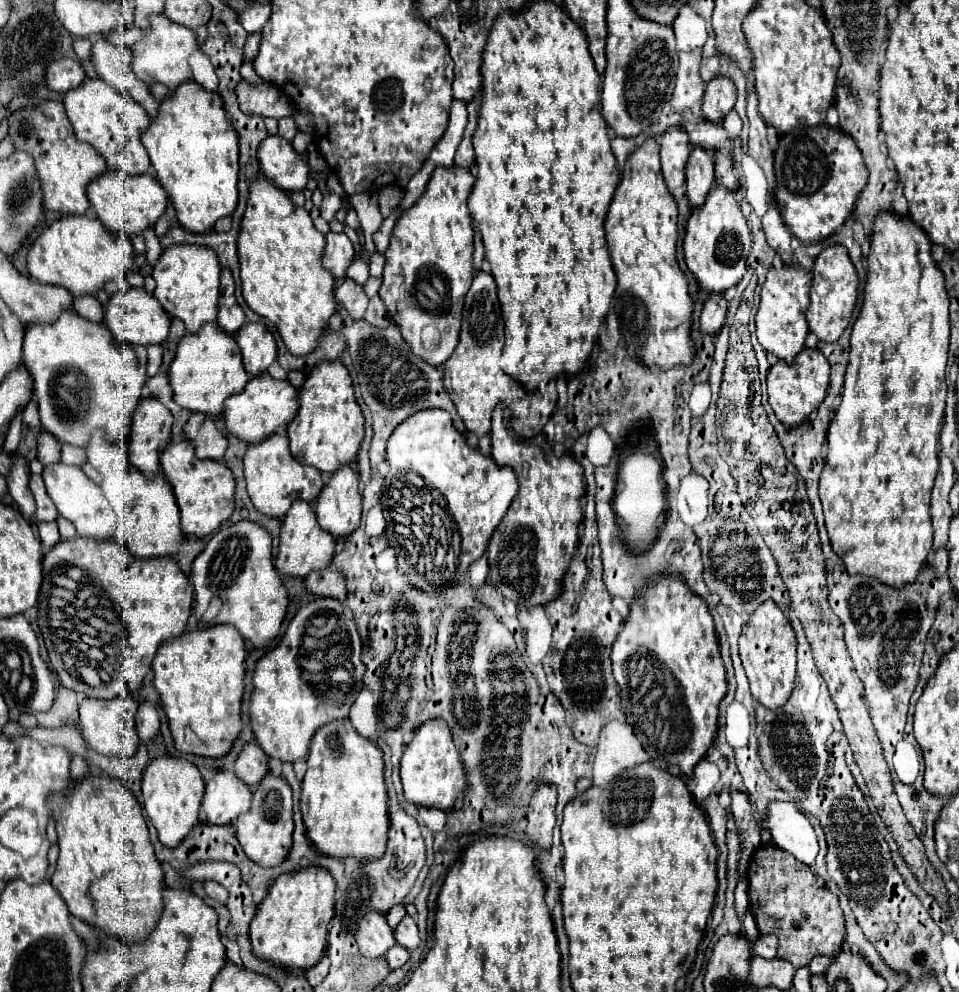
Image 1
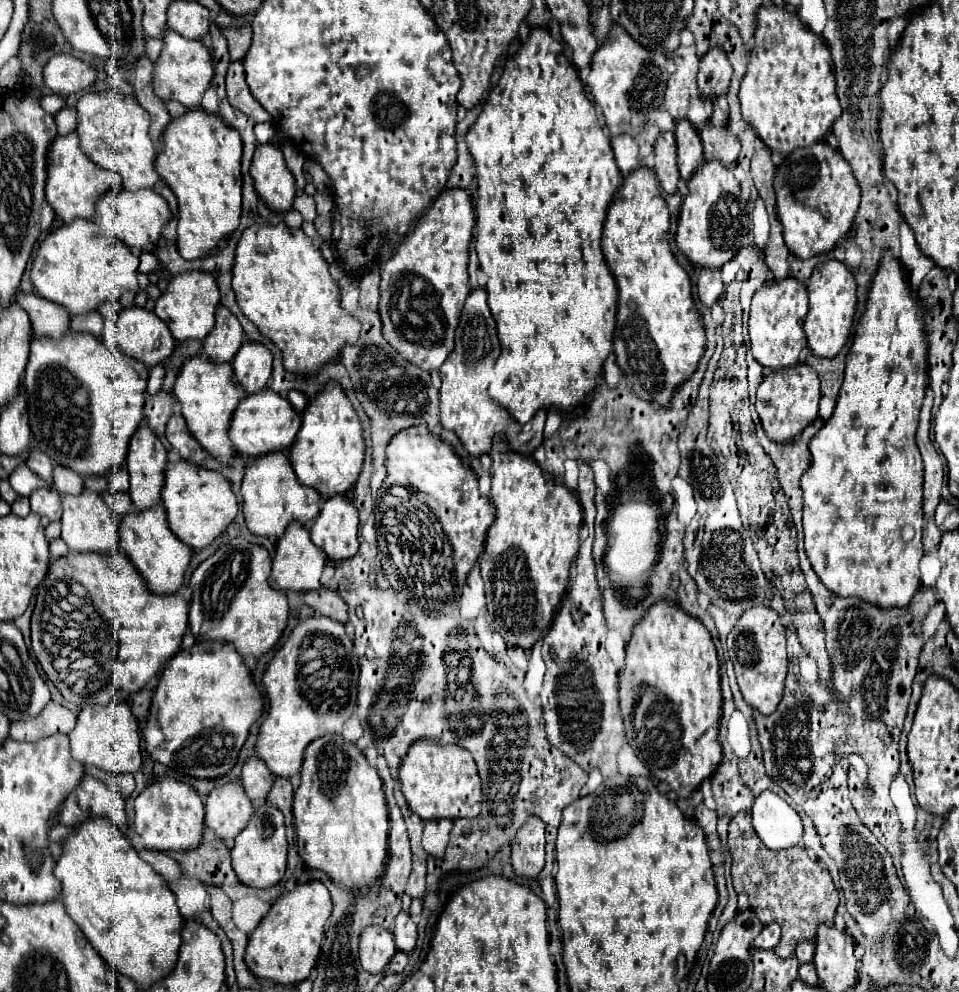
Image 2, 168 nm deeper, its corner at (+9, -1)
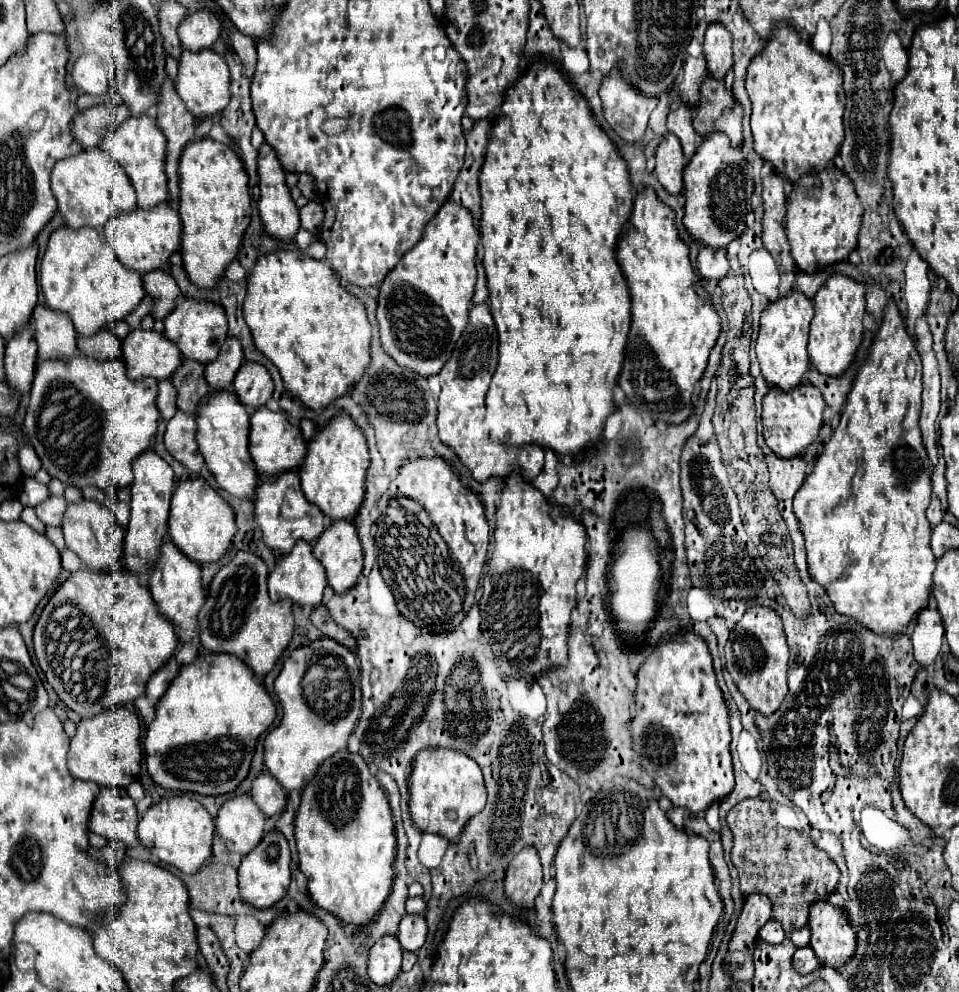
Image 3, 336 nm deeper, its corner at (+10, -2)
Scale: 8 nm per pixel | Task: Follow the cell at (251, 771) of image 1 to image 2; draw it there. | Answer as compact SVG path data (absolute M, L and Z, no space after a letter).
M250 757L248 763L242 767L242 777L240 777L246 795L254 803L262 803L268 797L268 791L274 785L274 777L266 763L262 763L258 757Z

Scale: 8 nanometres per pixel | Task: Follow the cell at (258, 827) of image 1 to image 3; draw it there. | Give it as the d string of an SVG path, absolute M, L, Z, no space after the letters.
M279 830L265 832L265 836L257 844L257 848L253 848L253 852L243 856L243 860L237 868L241 898L247 900L247 904L251 904L255 908L269 908L275 902L279 902L285 896L289 882L291 882L289 864L291 864L291 852L289 852L289 844L287 844L285 836Z

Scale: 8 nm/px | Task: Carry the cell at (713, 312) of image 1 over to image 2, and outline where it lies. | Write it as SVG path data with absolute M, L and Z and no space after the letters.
M700 269L698 277L698 297L706 307L712 307L722 295L724 285L720 279L720 269Z

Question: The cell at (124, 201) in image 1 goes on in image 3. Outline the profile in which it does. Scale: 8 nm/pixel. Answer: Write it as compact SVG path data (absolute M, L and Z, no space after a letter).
M165 202L149 210L135 208L131 212L123 212L105 226L105 232L109 232L109 240L121 264L145 274L149 270L169 268L169 256L179 248L181 242L181 220L179 212Z

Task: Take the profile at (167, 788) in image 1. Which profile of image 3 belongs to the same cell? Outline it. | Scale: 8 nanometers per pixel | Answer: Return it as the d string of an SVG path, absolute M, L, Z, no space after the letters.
M185 794L163 798L161 802L153 804L143 812L137 826L137 834L143 846L147 846L157 860L177 866L185 874L197 872L197 868L209 860L213 830L213 818L207 814L207 810L195 798Z

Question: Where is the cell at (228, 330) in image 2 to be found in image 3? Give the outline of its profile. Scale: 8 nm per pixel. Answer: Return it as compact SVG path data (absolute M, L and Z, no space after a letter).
M227 336L219 356L205 364L205 378L211 388L229 388L237 368L243 364L243 348L235 336Z

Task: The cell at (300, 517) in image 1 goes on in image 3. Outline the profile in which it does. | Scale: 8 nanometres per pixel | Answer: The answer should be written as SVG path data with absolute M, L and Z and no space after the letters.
M297 540L297 544L293 546L293 550L289 554L285 554L273 568L273 572L269 574L269 596L273 602L289 598L295 604L311 604L317 606L323 600L323 588L327 586L327 576L325 576L325 568L321 566L321 562L313 556L311 552L311 544L305 540Z

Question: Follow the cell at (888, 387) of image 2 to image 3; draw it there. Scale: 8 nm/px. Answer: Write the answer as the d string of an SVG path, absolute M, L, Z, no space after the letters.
M889 300L867 360L853 378L839 426L833 430L831 440L815 460L813 472L805 478L793 500L793 510L805 536L811 578L825 586L837 612L853 616L869 630L885 636L905 632L911 618L915 618L927 604L935 568L935 556L929 548L931 528L925 518L931 500L931 464L917 424L923 374L921 366L917 366L915 372L907 372L909 360L921 362L897 304Z

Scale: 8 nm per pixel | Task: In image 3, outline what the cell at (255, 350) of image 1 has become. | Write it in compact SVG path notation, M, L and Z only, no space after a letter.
M245 362L233 380L233 390L241 396L241 402L247 408L261 408L273 392L273 382L265 366L253 362Z

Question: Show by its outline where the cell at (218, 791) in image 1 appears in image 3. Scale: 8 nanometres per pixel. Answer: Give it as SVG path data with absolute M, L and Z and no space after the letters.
M249 794L233 796L219 808L215 830L227 842L227 848L245 856L263 836L265 814L253 804Z

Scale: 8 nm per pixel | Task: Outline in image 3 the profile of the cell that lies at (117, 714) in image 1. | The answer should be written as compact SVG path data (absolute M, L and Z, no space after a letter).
M127 708L107 710L93 718L83 718L77 724L77 734L71 740L69 750L69 772L75 778L91 780L99 786L125 788L133 780L137 780L141 770L141 744L139 744L141 728L135 712Z

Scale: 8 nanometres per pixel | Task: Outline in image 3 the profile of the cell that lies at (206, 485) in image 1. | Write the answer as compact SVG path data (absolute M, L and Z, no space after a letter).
M201 476L195 478L181 478L175 484L173 498L171 498L171 512L167 522L167 532L191 560L205 564L217 562L227 548L231 546L235 534L235 512L233 508L209 486L209 482Z

